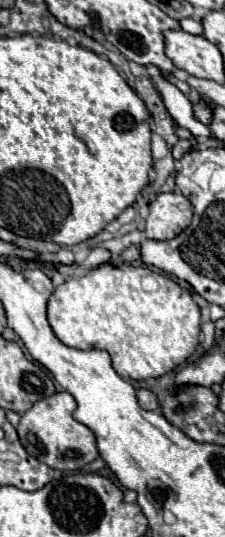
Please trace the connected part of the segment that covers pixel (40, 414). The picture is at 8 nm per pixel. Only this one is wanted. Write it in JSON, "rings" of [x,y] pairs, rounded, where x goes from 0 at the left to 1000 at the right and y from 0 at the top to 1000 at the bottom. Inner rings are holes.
{"rings":[[[298,728],[173,743],[93,777],[76,791],[76,806],[111,840],[156,855],[173,855],[182,862],[209,862],[227,873],[262,873],[262,877],[342,877],[369,866],[422,858],[440,851],[422,832],[422,810],[396,795],[378,795],[324,777],[333,758],[342,750]]]}

